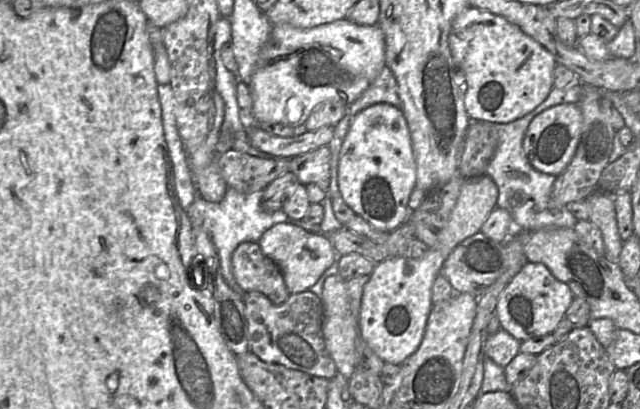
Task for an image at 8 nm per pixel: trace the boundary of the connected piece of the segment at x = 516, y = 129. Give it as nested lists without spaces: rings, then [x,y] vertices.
[[[576,81],[564,89],[557,89],[553,87],[548,97],[530,113],[514,120],[513,122],[496,123],[498,145],[495,154],[487,167],[485,175],[491,177],[498,187],[497,207],[507,210],[513,218],[514,227],[518,228],[521,231],[535,231],[543,228],[545,225],[549,224],[552,221],[552,218],[554,218],[554,213],[573,215],[566,208],[566,206],[564,206],[563,204],[556,204],[553,201],[551,194],[553,184],[557,176],[545,174],[533,168],[523,150],[523,139],[530,122],[535,116],[552,106],[569,103],[578,104],[580,99],[583,97],[585,91],[586,89],[584,83],[578,83]]]

